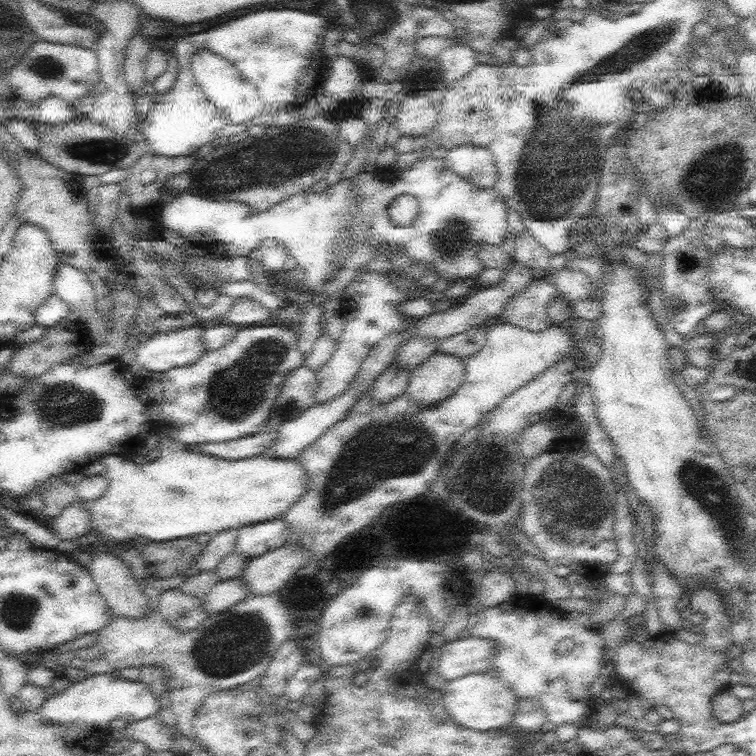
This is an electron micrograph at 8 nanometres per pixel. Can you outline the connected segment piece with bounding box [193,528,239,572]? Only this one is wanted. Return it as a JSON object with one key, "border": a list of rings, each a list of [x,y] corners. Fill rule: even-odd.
{"border":[[[229,528],[219,532],[217,536],[211,536],[209,544],[201,550],[201,554],[197,554],[197,558],[193,560],[193,568],[197,568],[199,572],[211,572],[217,568],[217,564],[235,552],[235,538],[239,534],[239,528]]]}

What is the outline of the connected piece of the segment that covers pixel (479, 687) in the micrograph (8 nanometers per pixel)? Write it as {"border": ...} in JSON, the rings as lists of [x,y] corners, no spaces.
{"border":[[[469,674],[465,678],[455,678],[453,682],[445,682],[441,700],[447,714],[461,726],[471,728],[479,734],[495,732],[501,728],[511,728],[513,712],[517,710],[517,696],[505,682],[489,676],[489,674]]]}

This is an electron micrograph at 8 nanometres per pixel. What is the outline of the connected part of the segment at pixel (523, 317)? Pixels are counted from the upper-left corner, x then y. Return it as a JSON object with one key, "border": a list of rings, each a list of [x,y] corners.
{"border":[[[533,280],[525,290],[517,292],[517,294],[503,306],[501,314],[495,316],[495,318],[499,318],[501,324],[511,324],[511,326],[519,326],[519,328],[523,328],[523,330],[541,332],[541,330],[553,326],[551,320],[549,320],[547,308],[549,308],[549,304],[555,302],[557,298],[561,298],[561,294],[559,294],[559,290],[557,290],[557,286],[555,286],[553,282],[549,282],[549,280]]]}

